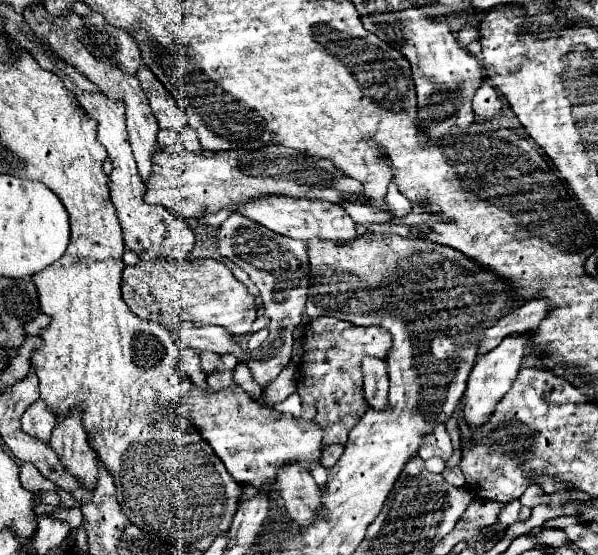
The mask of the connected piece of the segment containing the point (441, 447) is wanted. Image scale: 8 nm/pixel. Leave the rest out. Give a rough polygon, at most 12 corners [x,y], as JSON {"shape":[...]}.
{"shape":[[436,425],[418,451],[422,459],[452,455],[444,425]]}

